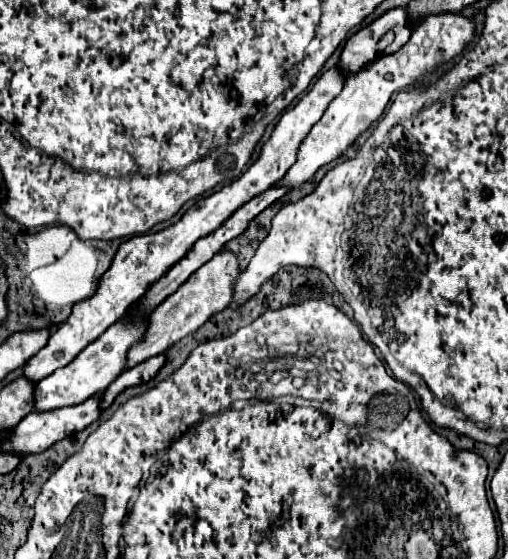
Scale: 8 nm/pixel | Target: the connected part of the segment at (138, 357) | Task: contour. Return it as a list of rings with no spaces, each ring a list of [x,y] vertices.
[[[220,250],[210,262],[200,266],[178,290],[176,294],[170,294],[150,316],[150,330],[146,330],[146,338],[138,342],[138,346],[130,348],[128,360],[126,360],[126,370],[134,368],[136,364],[162,354],[168,346],[174,342],[182,340],[184,336],[196,332],[210,316],[216,312],[222,312],[232,304],[232,284],[236,276],[240,274],[238,260],[232,252]]]

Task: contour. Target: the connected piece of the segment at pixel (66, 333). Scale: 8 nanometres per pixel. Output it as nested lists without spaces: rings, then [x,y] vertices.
[[[334,66],[332,70],[328,70],[326,74],[322,74],[318,78],[314,88],[292,110],[282,114],[272,136],[262,146],[258,160],[236,182],[224,186],[222,190],[214,192],[212,196],[200,198],[176,224],[172,224],[156,234],[134,236],[134,238],[122,242],[118,254],[114,256],[112,266],[102,276],[96,294],[88,300],[78,302],[74,306],[74,312],[70,314],[70,318],[64,324],[60,324],[56,328],[56,332],[48,338],[48,344],[24,364],[24,378],[28,382],[40,382],[42,378],[50,376],[58,368],[64,368],[66,364],[70,364],[108,326],[118,322],[126,314],[126,310],[134,304],[134,300],[138,300],[152,282],[156,282],[160,276],[164,276],[172,264],[182,260],[186,256],[186,252],[190,250],[190,246],[198,238],[204,238],[206,234],[210,234],[218,226],[222,226],[222,222],[226,218],[230,218],[230,214],[234,214],[234,210],[238,210],[242,204],[246,204],[246,198],[250,200],[256,194],[262,194],[264,190],[274,186],[278,180],[282,180],[286,170],[290,170],[290,166],[296,162],[298,146],[308,136],[310,128],[322,118],[326,106],[330,104],[330,100],[334,100],[338,96],[342,86],[344,86],[344,78],[342,78],[340,70]]]

